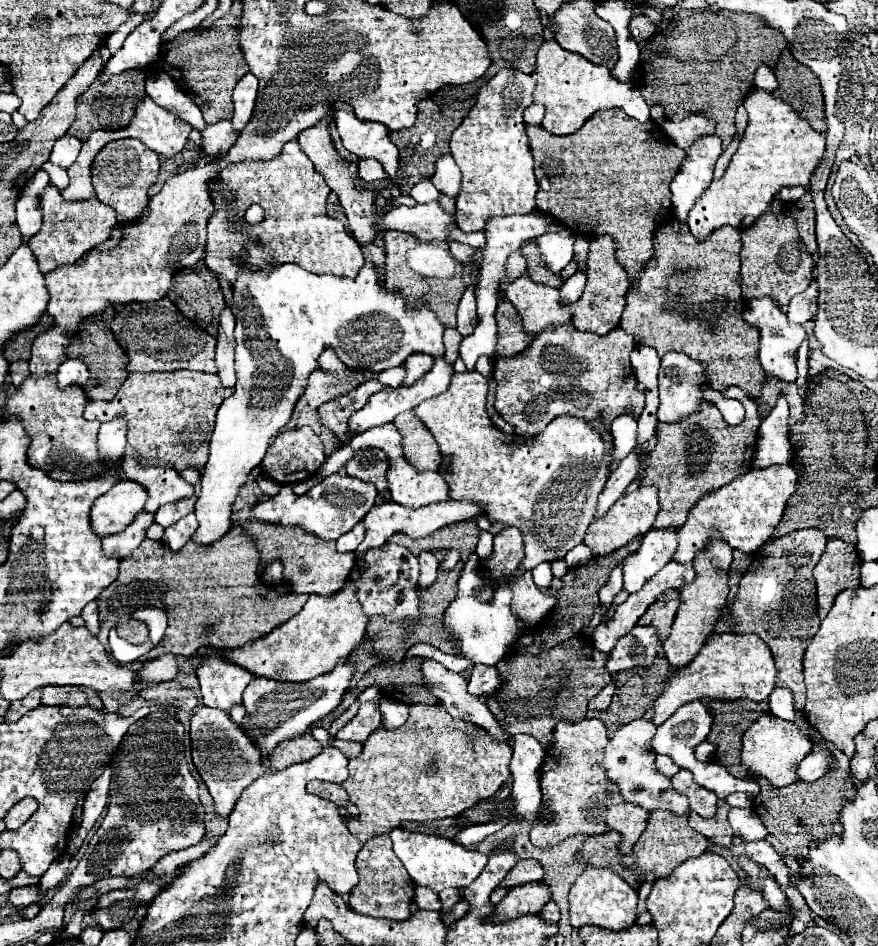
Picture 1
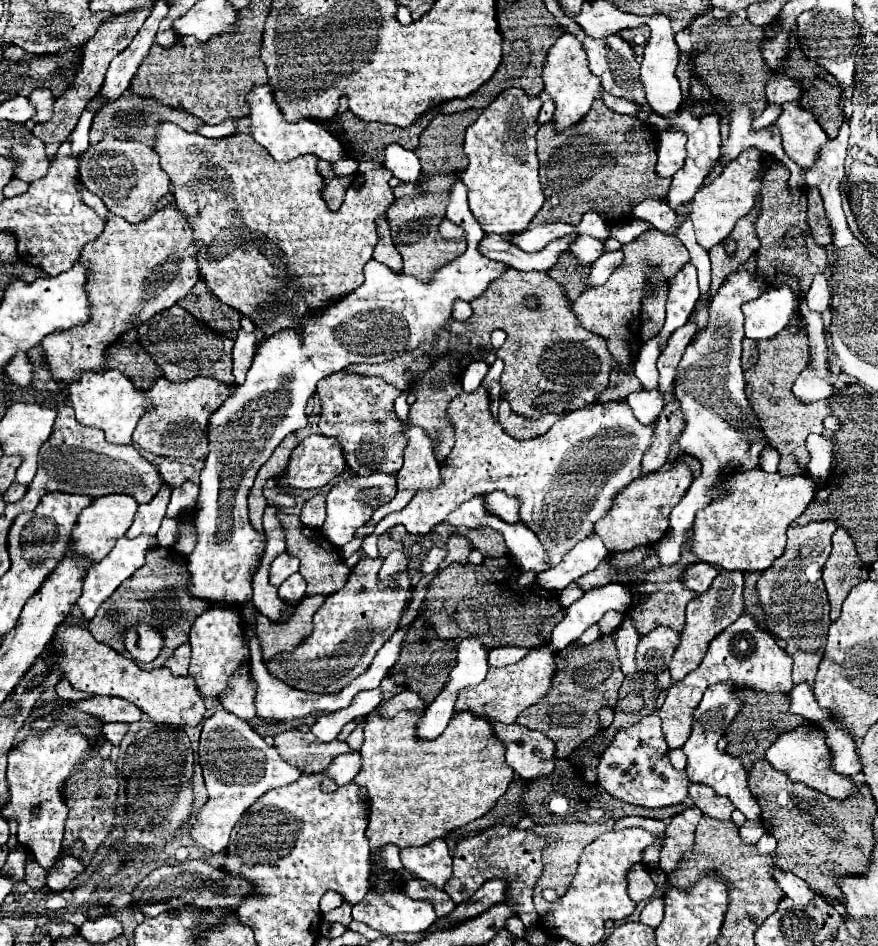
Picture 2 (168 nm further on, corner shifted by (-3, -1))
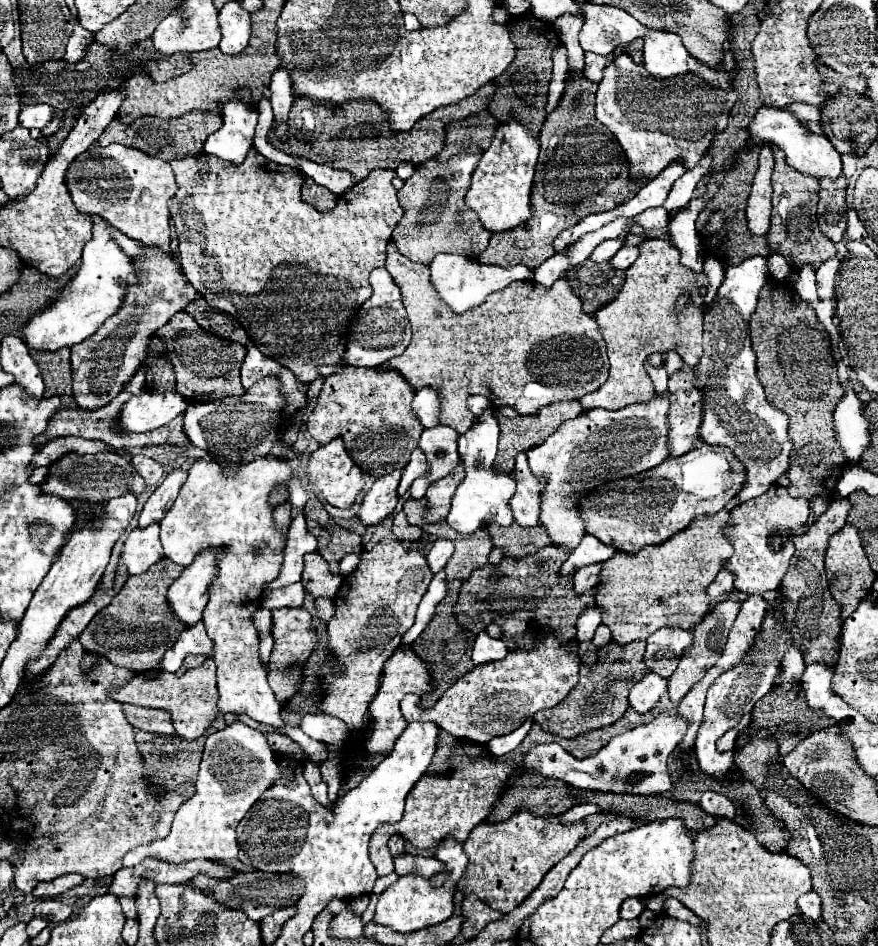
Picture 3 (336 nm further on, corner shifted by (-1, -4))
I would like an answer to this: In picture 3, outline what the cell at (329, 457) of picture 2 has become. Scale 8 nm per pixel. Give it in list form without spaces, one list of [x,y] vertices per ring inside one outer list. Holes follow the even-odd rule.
[[[334,438],[332,442],[328,442],[328,444],[324,444],[324,446],[320,446],[318,450],[314,450],[314,452],[308,454],[306,478],[308,478],[308,482],[310,482],[314,488],[318,488],[318,492],[324,494],[324,498],[326,498],[328,504],[338,506],[338,508],[348,508],[348,506],[356,500],[358,492],[360,492],[362,486],[364,486],[364,474],[362,474],[362,470],[350,460],[350,456],[346,454],[346,448],[344,448],[344,444],[342,444],[340,438]]]

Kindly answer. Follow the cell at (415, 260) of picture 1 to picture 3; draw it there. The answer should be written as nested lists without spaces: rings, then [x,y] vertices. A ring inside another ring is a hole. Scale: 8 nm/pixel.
[[[468,148],[454,154],[446,164],[438,164],[430,158],[416,166],[414,176],[408,178],[398,190],[398,202],[404,208],[404,216],[392,232],[392,240],[402,256],[428,266],[438,252],[478,256],[488,246],[492,234],[488,234],[476,214],[464,206],[464,194],[470,186],[470,178],[478,166],[480,154],[482,150]],[[458,212],[462,212],[462,224],[456,222]]]

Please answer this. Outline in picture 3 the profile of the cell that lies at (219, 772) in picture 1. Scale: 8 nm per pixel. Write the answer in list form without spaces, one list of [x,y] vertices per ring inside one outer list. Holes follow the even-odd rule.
[[[236,720],[222,730],[216,730],[206,736],[204,756],[200,762],[200,772],[196,780],[194,796],[178,808],[170,834],[154,844],[130,850],[122,862],[132,868],[140,864],[144,858],[156,856],[160,860],[180,864],[188,860],[228,860],[236,858],[236,826],[250,810],[250,806],[274,784],[280,780],[278,760],[270,750],[266,736],[244,722]]]

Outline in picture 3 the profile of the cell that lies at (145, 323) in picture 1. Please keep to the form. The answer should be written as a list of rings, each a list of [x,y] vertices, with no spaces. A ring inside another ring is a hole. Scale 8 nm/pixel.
[[[178,312],[166,326],[154,332],[166,346],[166,356],[172,362],[176,374],[176,392],[186,396],[190,402],[212,402],[226,396],[242,396],[244,388],[240,384],[240,366],[246,348],[238,342],[230,342],[210,332],[202,330],[192,316]]]

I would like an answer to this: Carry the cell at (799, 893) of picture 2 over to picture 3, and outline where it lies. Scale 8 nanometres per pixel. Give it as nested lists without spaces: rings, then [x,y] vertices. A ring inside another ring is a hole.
[[[806,892],[798,898],[798,908],[804,916],[812,918],[812,920],[820,920],[820,896],[816,892]]]

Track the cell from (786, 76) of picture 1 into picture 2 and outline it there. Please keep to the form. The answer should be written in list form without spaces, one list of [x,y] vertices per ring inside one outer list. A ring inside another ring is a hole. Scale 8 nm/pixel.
[[[816,79],[814,87],[804,91],[802,95],[802,107],[812,111],[812,115],[830,139],[838,135],[844,121],[844,111],[840,109],[840,95],[840,87],[826,79]]]

